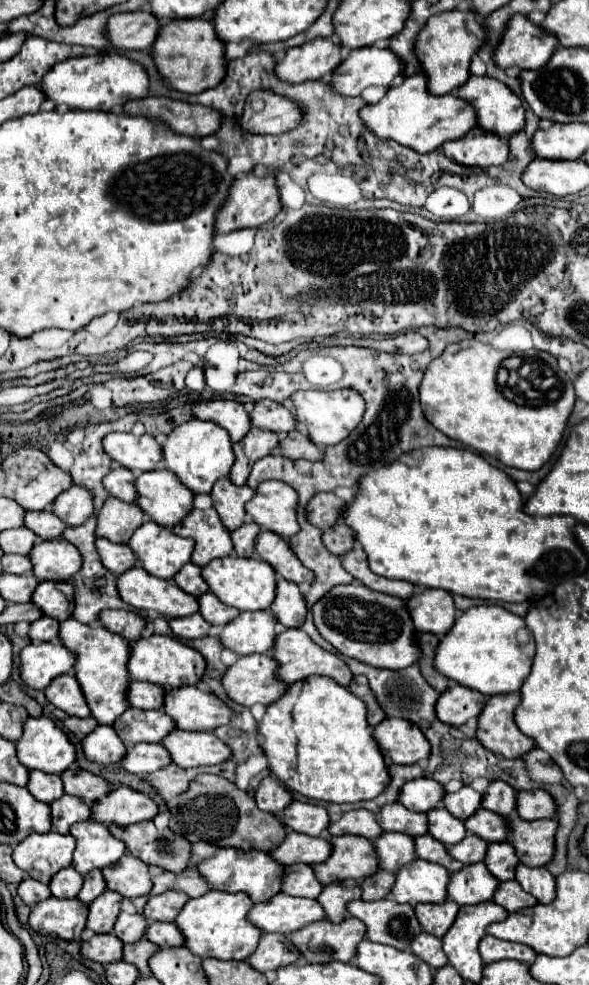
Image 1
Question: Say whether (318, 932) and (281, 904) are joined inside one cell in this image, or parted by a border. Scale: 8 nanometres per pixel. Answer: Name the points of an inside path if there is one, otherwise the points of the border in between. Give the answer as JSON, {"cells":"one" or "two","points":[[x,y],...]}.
{"cells":"two","points":[[288,936],[291,933],[294,933],[295,931],[299,931],[299,929],[303,929],[303,927],[306,927],[311,923],[327,920]]}

